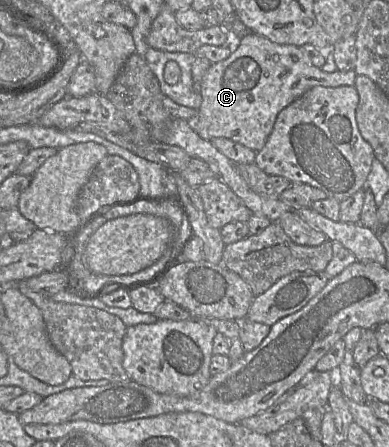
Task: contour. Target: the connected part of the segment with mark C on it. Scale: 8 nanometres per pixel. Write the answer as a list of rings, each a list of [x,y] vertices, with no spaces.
[[[249,33],[233,44],[233,52],[224,61],[212,64],[200,85],[201,106],[198,116],[189,120],[190,127],[203,139],[226,138],[248,147],[254,152],[260,151],[270,136],[278,114],[306,91],[315,86],[339,87],[353,86],[355,71],[324,72],[306,62],[299,47],[279,45],[265,37]]]

